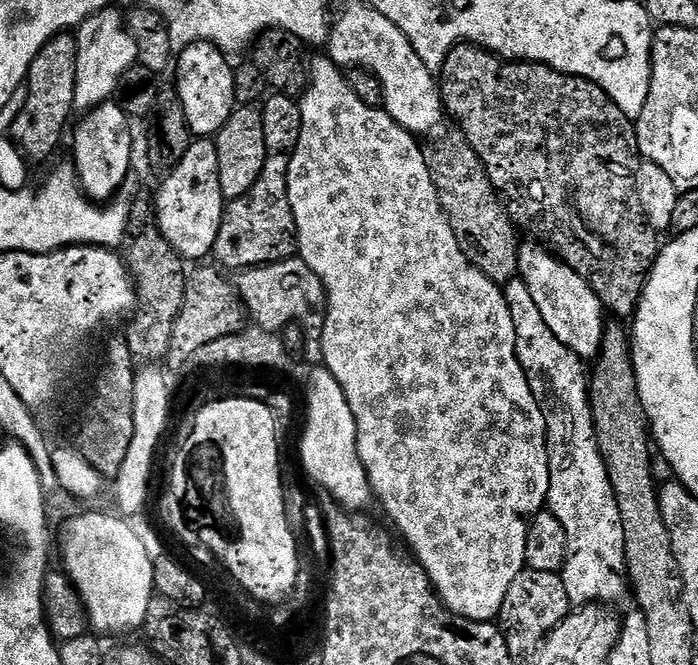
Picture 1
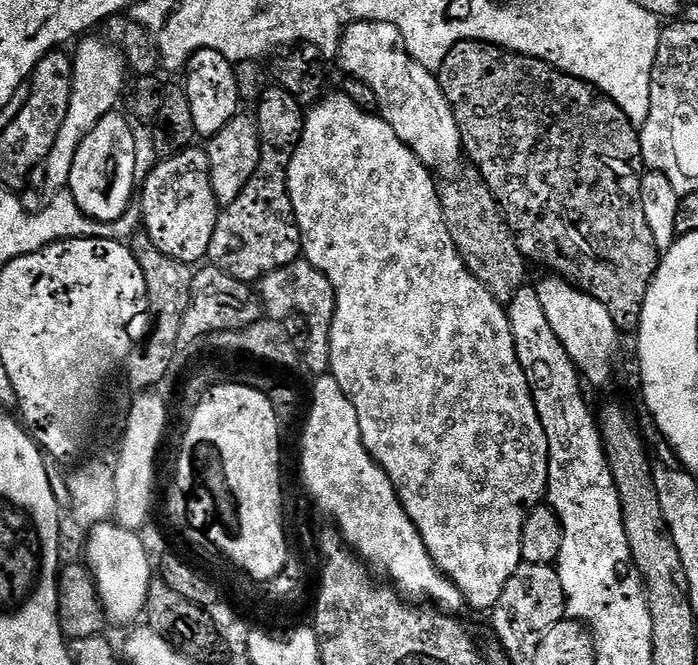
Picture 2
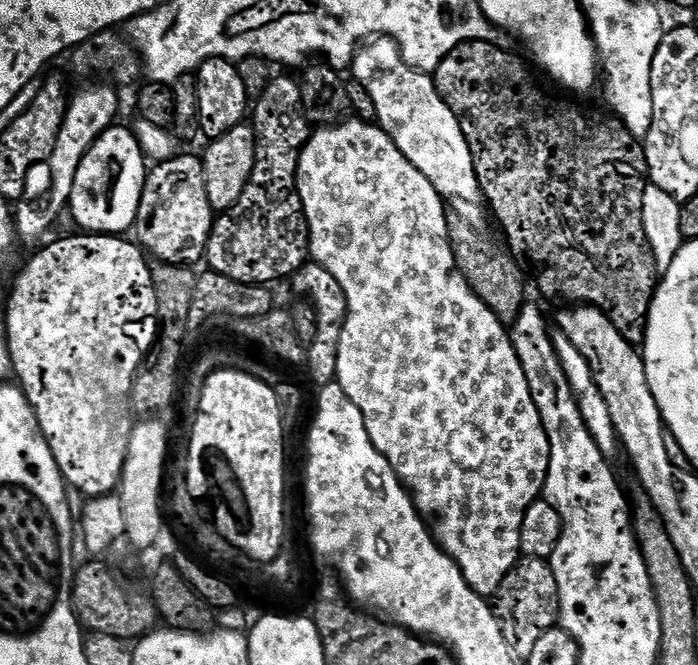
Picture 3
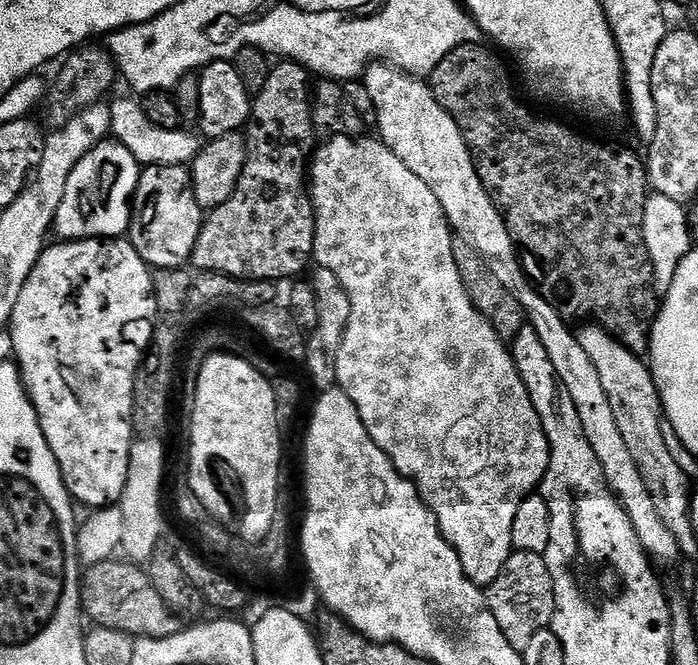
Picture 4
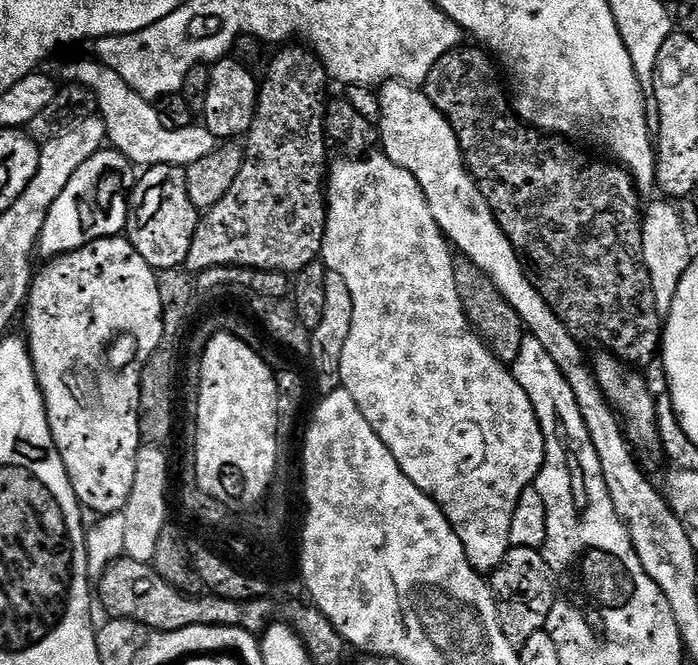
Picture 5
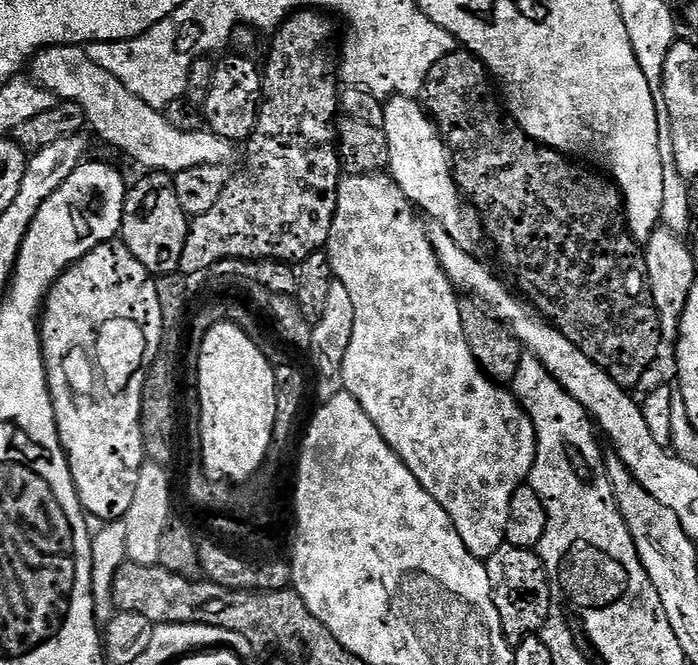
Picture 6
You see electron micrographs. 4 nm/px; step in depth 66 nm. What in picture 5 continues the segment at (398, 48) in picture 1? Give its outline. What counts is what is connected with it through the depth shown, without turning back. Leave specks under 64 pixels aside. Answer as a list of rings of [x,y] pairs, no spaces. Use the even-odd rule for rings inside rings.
[[[386,80],[379,85],[380,92],[380,124],[378,120],[378,144],[383,155],[410,173],[416,179],[426,202],[430,206],[430,214],[434,214],[434,222],[438,222],[440,229],[444,231],[444,237],[449,245],[459,255],[465,256],[478,270],[482,270],[491,280],[503,282],[503,280],[521,279],[522,265],[520,255],[514,250],[512,243],[502,230],[502,226],[494,218],[486,198],[480,193],[480,187],[466,165],[464,156],[460,153],[458,138],[450,126],[450,122],[430,102],[430,98],[419,87],[404,84],[400,80]]]

